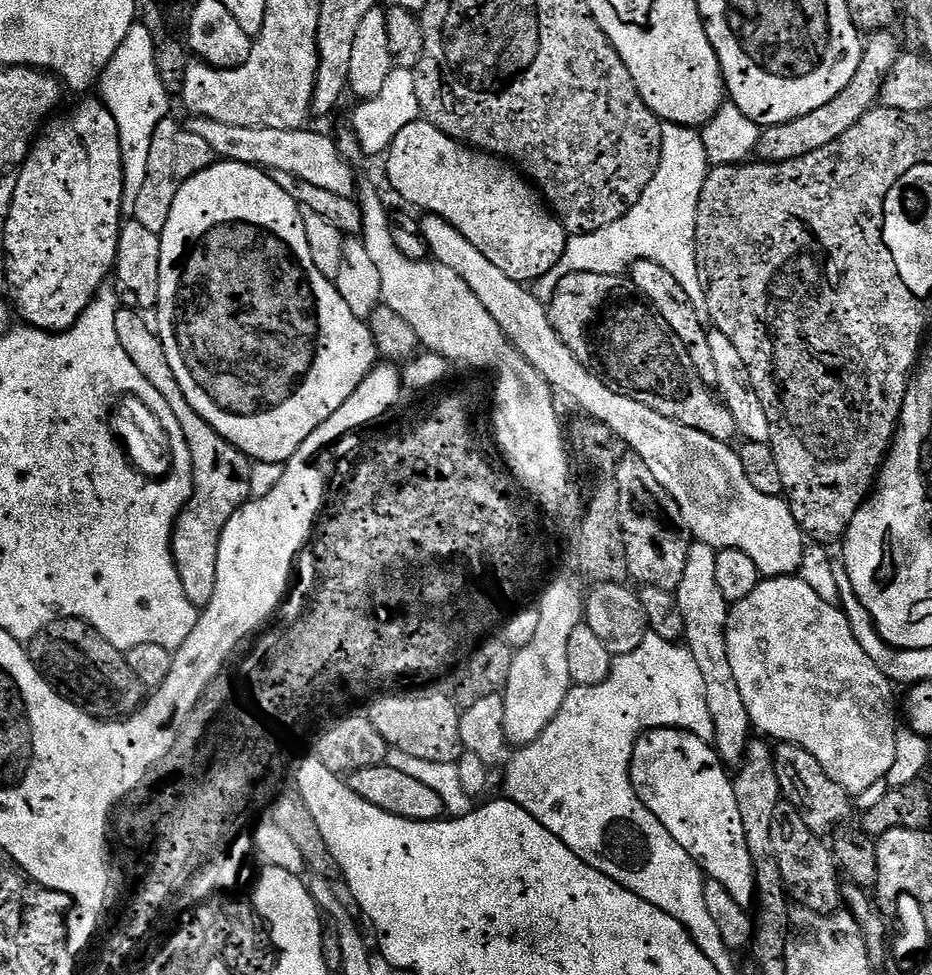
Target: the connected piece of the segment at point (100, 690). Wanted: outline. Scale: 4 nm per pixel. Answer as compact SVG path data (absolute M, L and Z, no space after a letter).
M61 618L50 622L33 640L27 641L26 647L32 664L55 688L56 693L98 720L121 721L125 716L134 715L146 699L144 683L138 674L134 674L134 670L130 670L127 655L121 649L110 646L110 642L106 642L106 638L102 638L102 634L98 634L98 630L84 620Z

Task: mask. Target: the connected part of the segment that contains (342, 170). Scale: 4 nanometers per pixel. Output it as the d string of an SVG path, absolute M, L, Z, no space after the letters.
M205 116L195 117L190 124L194 134L198 134L216 152L220 160L233 160L243 164L257 165L269 173L286 170L302 182L311 182L322 190L333 194L355 197L358 192L358 179L352 173L353 165L340 153L340 145L335 139L323 136L320 132L308 132L307 127L294 130L262 130L246 126L226 126L226 122L214 122Z

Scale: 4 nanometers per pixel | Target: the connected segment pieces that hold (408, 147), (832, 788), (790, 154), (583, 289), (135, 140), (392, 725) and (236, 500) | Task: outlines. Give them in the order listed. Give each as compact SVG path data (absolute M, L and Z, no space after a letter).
M423 118L410 122L403 130L398 130L398 138L389 146L388 184L408 204L421 208L421 213L441 216L470 246L482 250L506 278L514 278L527 285L542 278L562 258L569 233L556 219L551 208L542 199L541 193L511 163L501 157L481 152L459 140L450 138L438 126Z
M780 742L775 745L774 755L781 797L787 803L800 809L802 822L806 822L806 826L810 826L810 830L814 830L818 834L825 834L824 832L828 831L831 833L847 821L844 819L852 812L853 797L845 788L838 786L838 782L834 782L834 778L830 778L830 774L826 774L826 770L822 770L822 766L818 762L818 758L814 758L814 754L802 750L802 746L797 744Z
M877 30L867 37L858 70L854 70L854 78L846 82L846 90L842 90L842 94L826 102L826 106L810 110L810 114L802 114L802 118L764 128L760 133L760 141L757 142L755 155L766 164L781 164L794 158L806 158L806 154L814 154L814 150L822 150L822 146L830 146L830 142L842 138L842 134L846 134L846 130L850 130L850 126L854 126L854 122L858 122L862 114L877 107L886 74L890 74L902 51L902 45L890 33L888 30Z
M591 272L564 276L546 307L558 338L570 346L570 354L605 384L666 418L679 420L682 426L710 434L710 438L725 442L737 439L734 414L702 382L682 338L670 330L670 322L658 314L627 275Z
M142 22L134 23L122 38L122 46L114 50L114 58L106 66L98 81L99 99L114 114L118 122L118 142L122 150L122 170L124 171L124 216L134 217L134 202L146 182L146 166L150 166L150 142L154 142L154 130L164 120L169 119L168 100L170 94L158 78L158 66L154 62L156 39L152 30Z
M416 692L384 694L371 701L372 709L366 712L374 730L382 734L389 749L397 748L402 754L422 758L426 762L458 764L465 750L460 729L461 709L451 695L444 692Z
M121 310L116 313L114 327L118 333L118 342L122 342L122 350L134 366L146 377L146 382L166 398L168 415L173 416L182 426L182 434L186 434L186 446L192 459L192 497L180 512L176 527L172 530L172 557L176 560L178 578L182 578L182 590L186 590L186 598L198 610L203 610L214 598L216 585L216 563L218 562L218 542L222 538L222 530L226 530L226 522L234 518L234 514L250 499L250 474L252 464L206 418L198 418L194 406L186 402L186 394L182 394L182 386L178 386L178 378L174 378L174 370L170 370L170 362L166 358L166 350L160 341L159 331L151 323L143 320L139 311Z

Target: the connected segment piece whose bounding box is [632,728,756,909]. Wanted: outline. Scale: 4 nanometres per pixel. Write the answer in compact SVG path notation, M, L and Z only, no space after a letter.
M650 729L632 751L632 785L638 798L670 830L670 838L694 858L707 879L722 882L726 891L746 909L756 900L756 871L734 798L733 777L715 747L682 729Z

